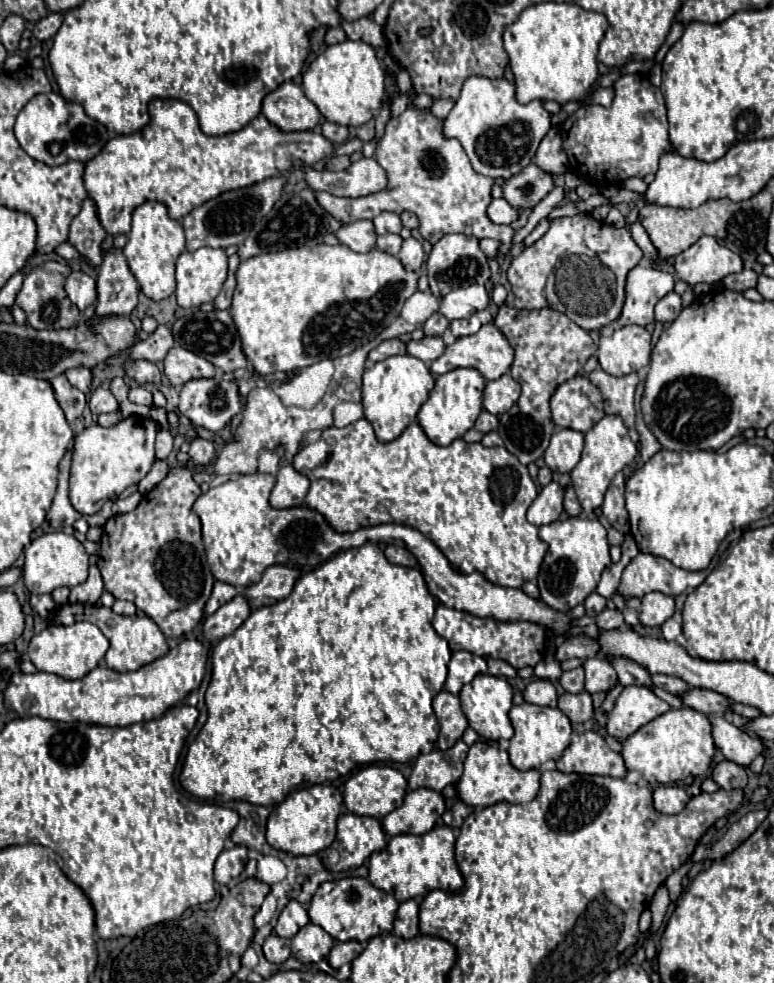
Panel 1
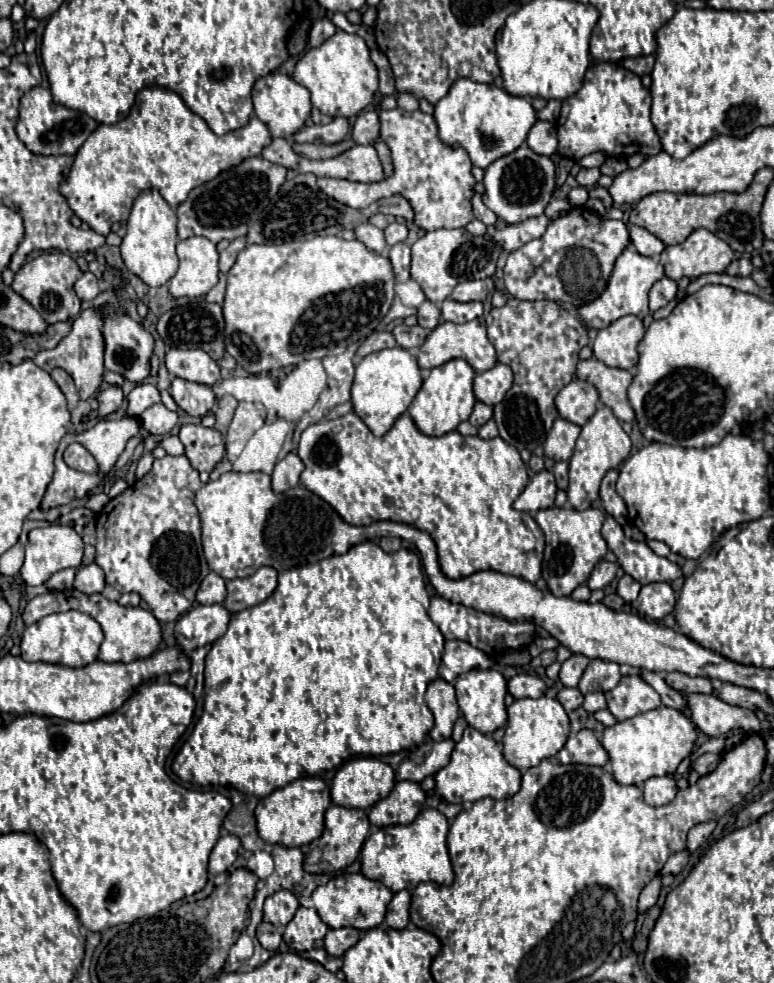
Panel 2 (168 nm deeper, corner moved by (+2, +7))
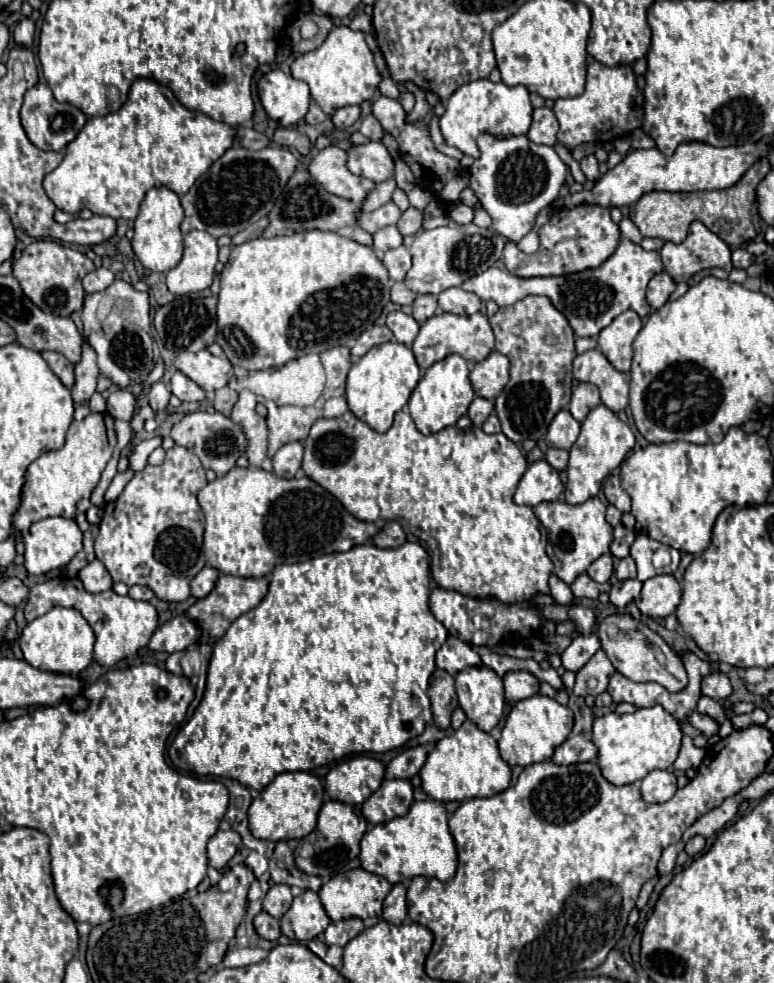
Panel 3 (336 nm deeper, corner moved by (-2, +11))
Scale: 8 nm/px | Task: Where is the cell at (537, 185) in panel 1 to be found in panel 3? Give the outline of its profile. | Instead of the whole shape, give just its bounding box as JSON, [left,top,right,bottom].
[470,134,568,242]

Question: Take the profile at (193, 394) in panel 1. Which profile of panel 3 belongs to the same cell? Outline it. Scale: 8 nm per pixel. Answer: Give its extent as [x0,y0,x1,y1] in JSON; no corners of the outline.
[172,372,206,402]

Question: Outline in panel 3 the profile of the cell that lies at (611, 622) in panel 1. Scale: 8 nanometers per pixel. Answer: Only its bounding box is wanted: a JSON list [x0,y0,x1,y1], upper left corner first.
[610,580,642,610]

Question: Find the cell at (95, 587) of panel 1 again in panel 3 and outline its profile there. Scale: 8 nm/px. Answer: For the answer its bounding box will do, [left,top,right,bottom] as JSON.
[78,560,112,592]

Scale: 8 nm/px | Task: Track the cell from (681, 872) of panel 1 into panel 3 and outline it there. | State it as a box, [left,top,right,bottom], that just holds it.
[684,836,706,856]

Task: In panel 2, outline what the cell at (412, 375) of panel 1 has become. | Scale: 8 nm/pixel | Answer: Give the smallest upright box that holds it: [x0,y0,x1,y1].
[350,346,422,436]

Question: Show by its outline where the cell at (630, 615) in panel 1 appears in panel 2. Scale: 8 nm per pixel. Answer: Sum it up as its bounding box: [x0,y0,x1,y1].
[618,574,640,602]

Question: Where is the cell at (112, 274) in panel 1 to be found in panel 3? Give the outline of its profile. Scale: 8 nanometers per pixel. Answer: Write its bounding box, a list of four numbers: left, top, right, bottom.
[72,342,100,402]

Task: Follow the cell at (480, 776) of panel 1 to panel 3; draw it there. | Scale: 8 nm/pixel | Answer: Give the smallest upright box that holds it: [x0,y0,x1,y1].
[420,720,512,802]

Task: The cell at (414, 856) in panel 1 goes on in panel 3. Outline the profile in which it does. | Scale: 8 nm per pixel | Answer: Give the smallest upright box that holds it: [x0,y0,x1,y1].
[360,800,458,884]

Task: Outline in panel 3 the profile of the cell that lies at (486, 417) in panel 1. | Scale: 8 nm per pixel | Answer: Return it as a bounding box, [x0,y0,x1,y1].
[468,398,494,428]

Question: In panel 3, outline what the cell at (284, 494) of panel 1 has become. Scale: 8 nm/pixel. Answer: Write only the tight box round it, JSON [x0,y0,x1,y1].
[272,442,304,478]

